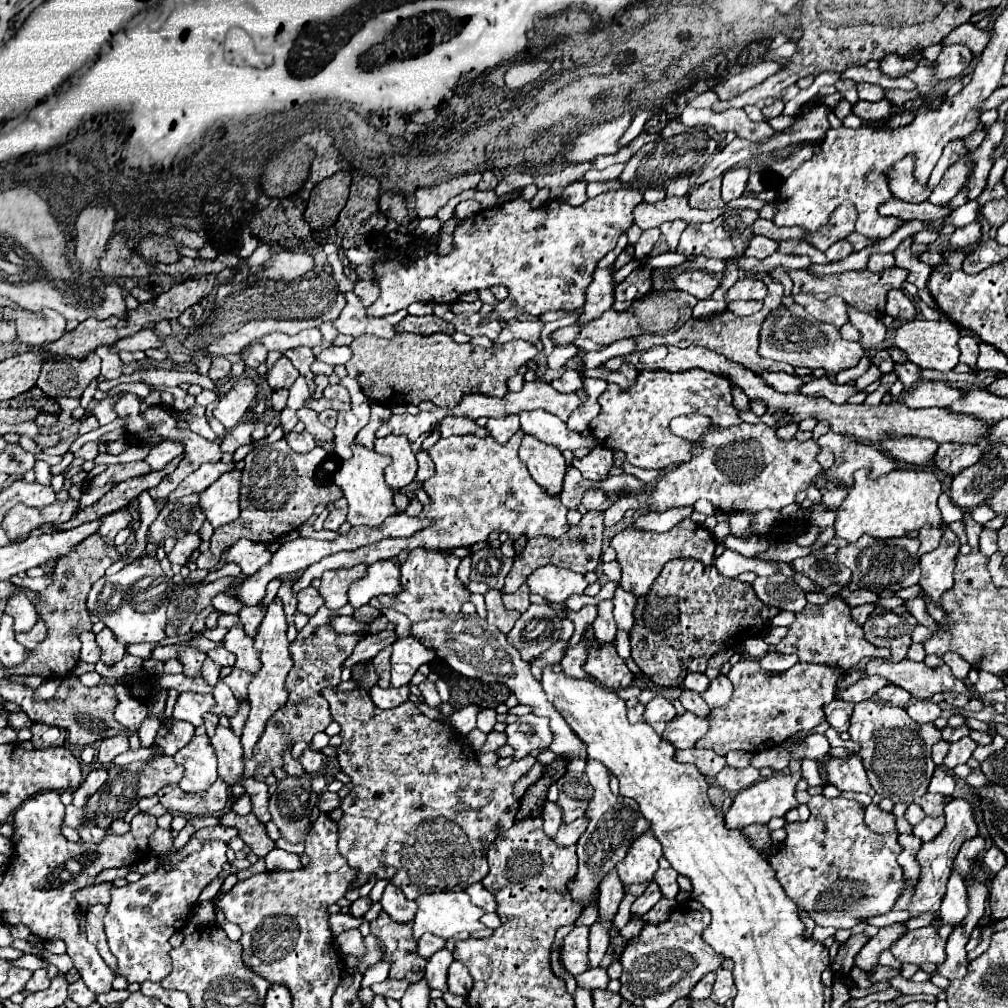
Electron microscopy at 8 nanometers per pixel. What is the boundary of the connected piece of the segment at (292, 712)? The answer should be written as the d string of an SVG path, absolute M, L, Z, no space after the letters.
M323 625L317 627L311 637L303 641L293 641L289 645L289 651L293 655L293 667L287 677L289 697L283 709L279 709L279 713L273 713L271 721L267 721L267 729L263 731L259 745L255 745L253 757L245 761L245 769L243 769L245 777L255 777L255 775L267 777L273 771L273 767L283 767L281 753L287 747L287 741L309 743L315 733L327 729L327 725L333 719L329 715L329 707L325 705L325 699L321 697L321 689L341 683L343 661L351 655L351 651L361 638L361 635L339 635L335 633L335 629L331 629L331 625Z

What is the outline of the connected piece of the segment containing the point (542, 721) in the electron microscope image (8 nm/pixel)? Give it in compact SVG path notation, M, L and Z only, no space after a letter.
M533 713L519 717L515 723L507 725L507 745L515 747L515 759L539 751L539 747L549 747L553 741L547 717L537 717Z

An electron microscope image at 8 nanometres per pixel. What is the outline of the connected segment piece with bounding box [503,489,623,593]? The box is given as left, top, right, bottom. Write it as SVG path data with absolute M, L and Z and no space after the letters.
M619 489L619 493L609 493L609 497L603 501L601 509L593 509L589 513L585 513L581 517L581 521L571 527L563 537L559 539L547 539L547 537L535 537L531 541L527 541L527 547L523 549L521 555L515 557L513 569L509 571L507 579L505 579L505 587L503 593L515 593L525 581L527 577L543 567L543 565L555 565L555 567L563 567L575 573L587 573L587 571L595 571L599 561L601 561L601 539L603 539L603 511L609 509L619 497L623 495L623 489Z

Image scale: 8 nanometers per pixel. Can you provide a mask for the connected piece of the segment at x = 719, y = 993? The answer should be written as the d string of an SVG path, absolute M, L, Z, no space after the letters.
M725 959L715 973L717 973L717 979L715 979L715 985L713 985L711 1001L715 1001L717 1005L723 1005L727 999L735 997L735 983L733 983L733 977L731 977L731 961Z

